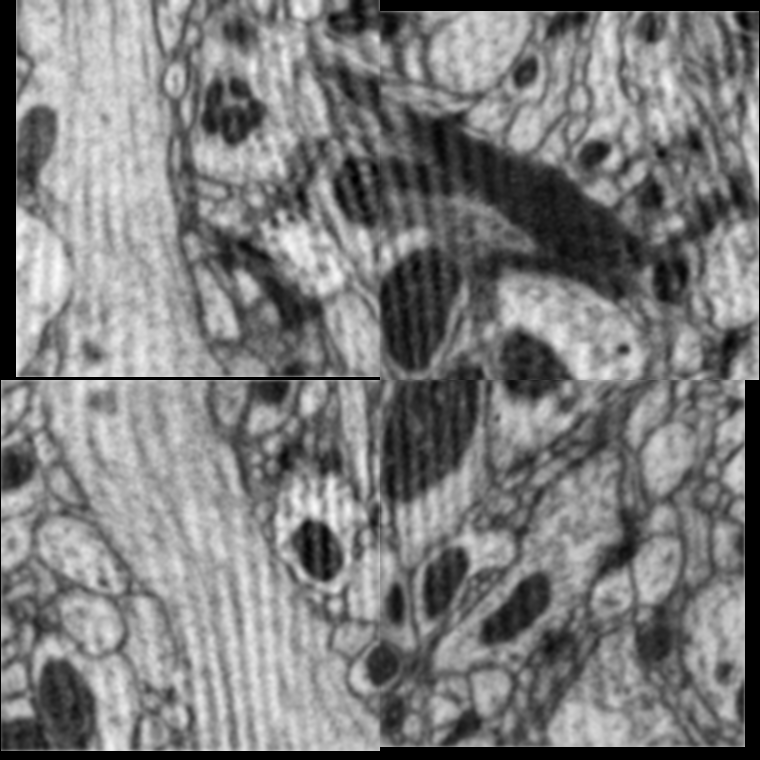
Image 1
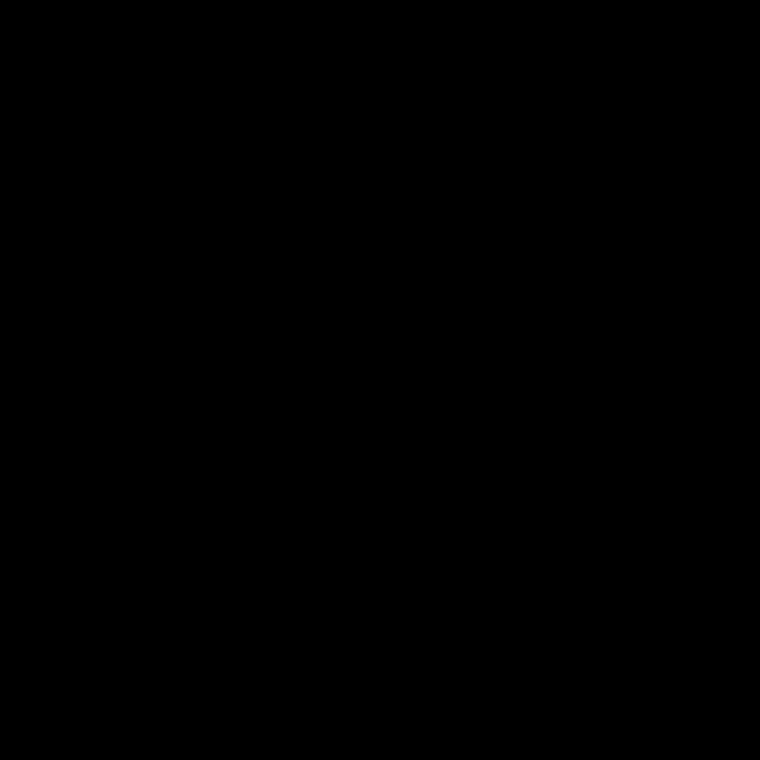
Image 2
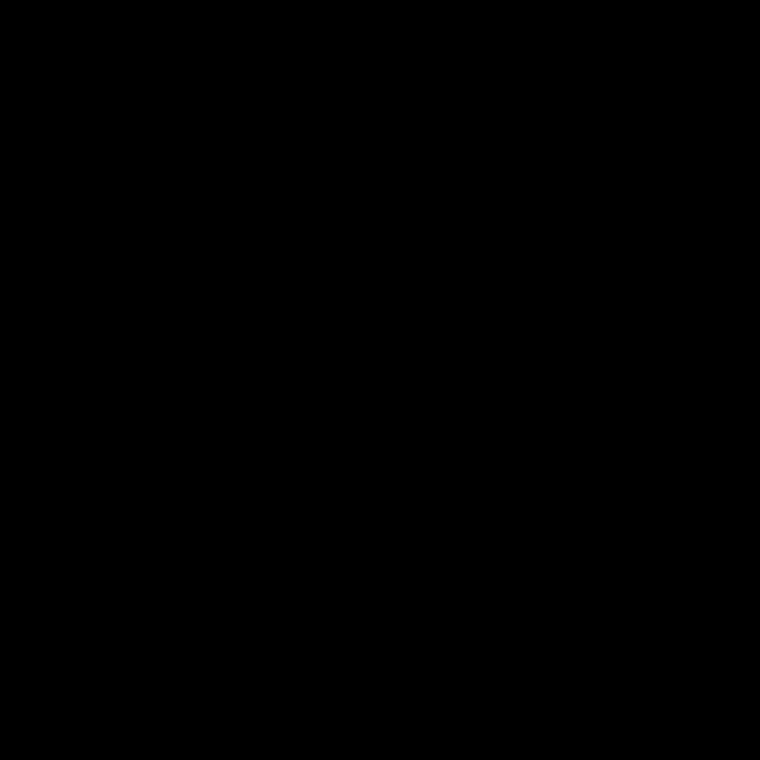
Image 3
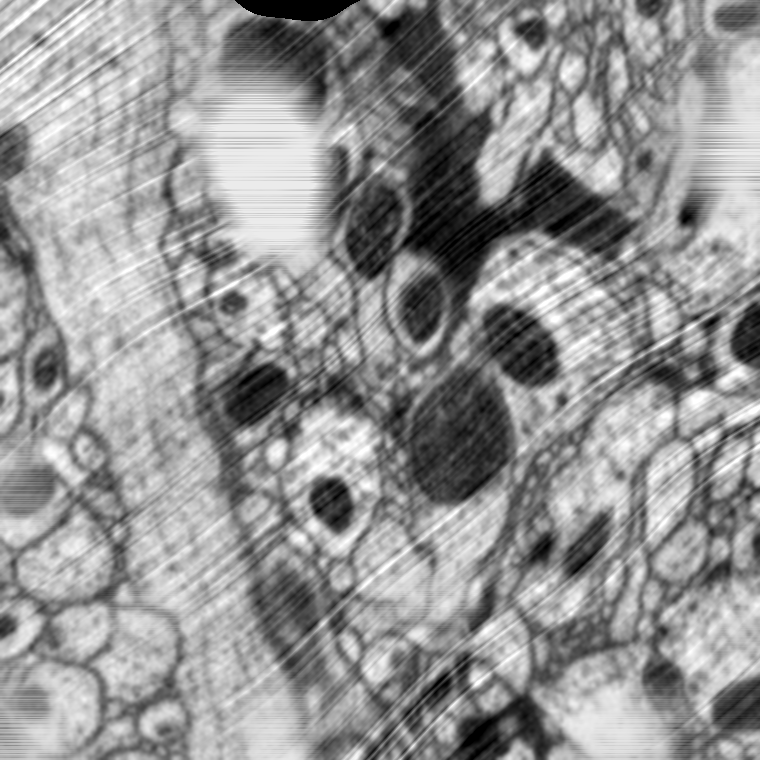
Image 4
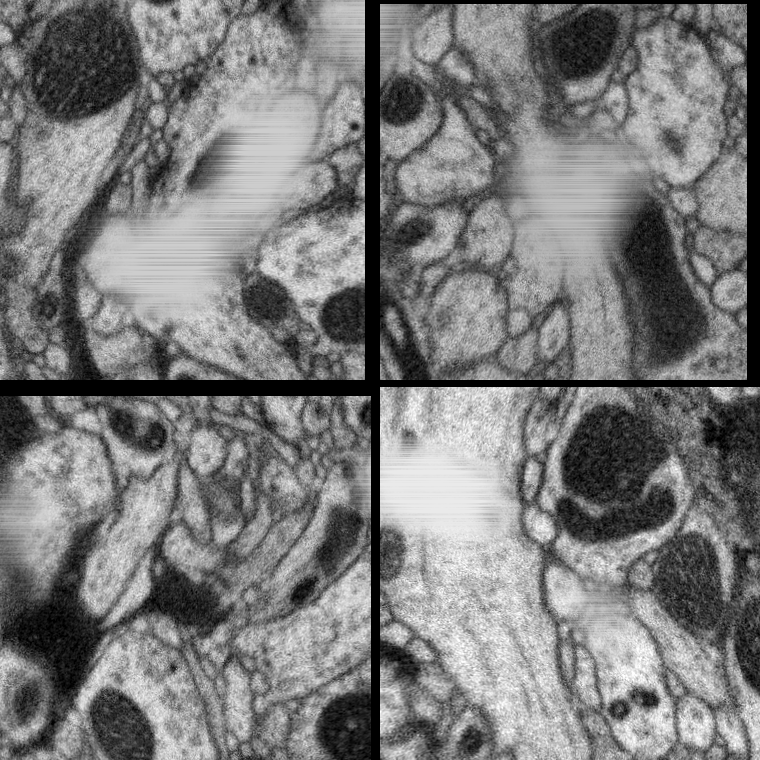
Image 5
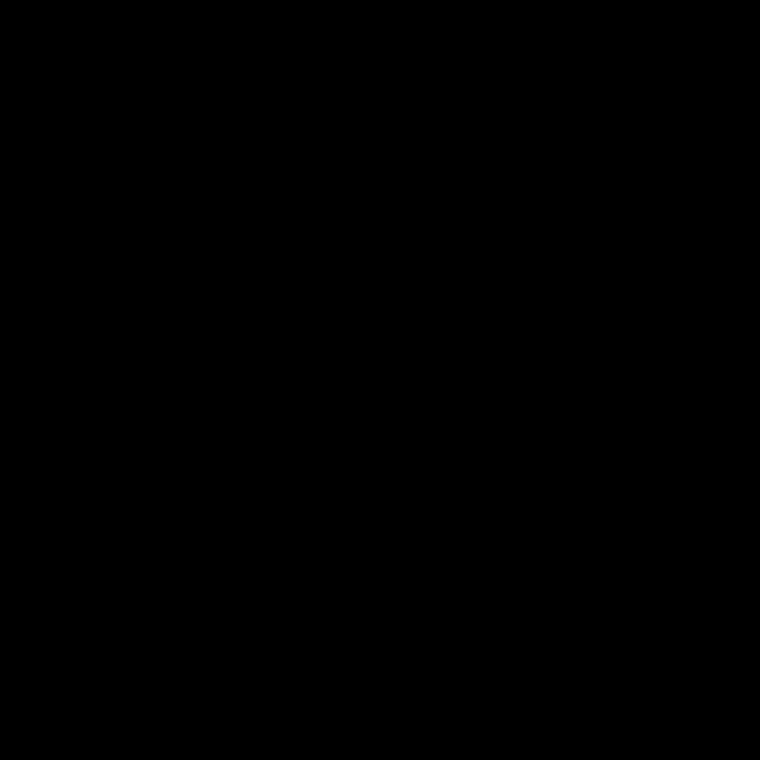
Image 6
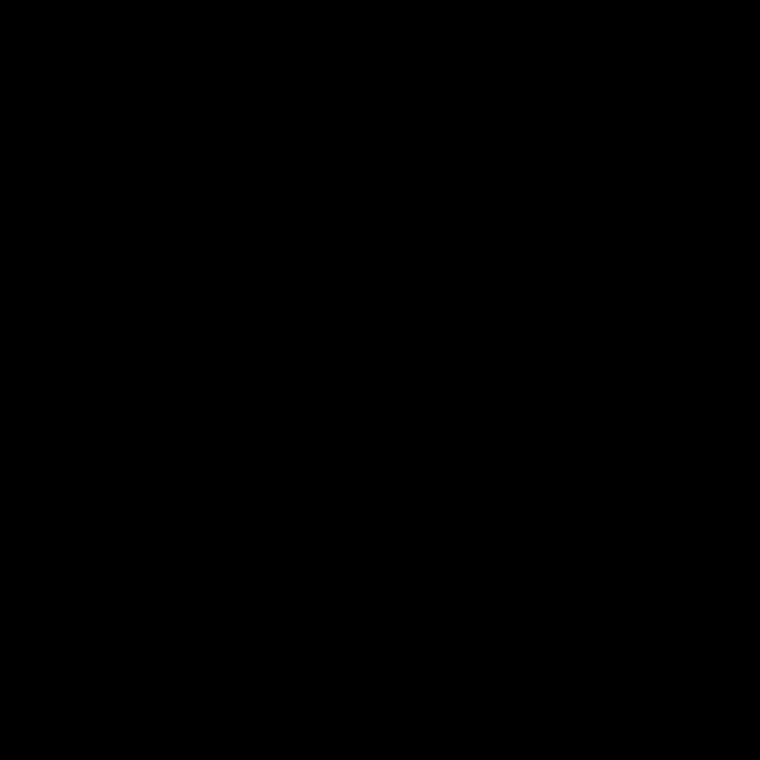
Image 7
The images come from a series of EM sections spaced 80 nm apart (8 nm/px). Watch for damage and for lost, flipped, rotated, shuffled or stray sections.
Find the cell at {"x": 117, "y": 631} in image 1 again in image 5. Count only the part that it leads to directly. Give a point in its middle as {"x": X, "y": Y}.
{"x": 492, "y": 229}

